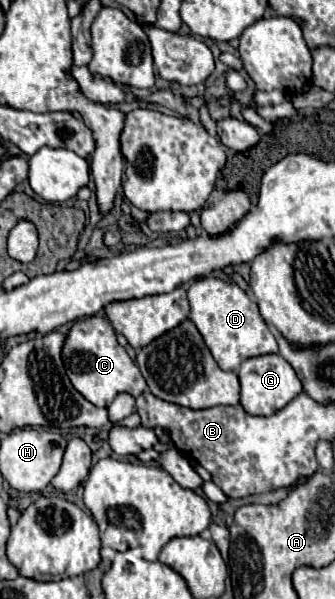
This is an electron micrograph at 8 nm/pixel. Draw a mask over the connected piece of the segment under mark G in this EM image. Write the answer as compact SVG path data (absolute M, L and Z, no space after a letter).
M275 353L245 359L239 367L239 381L241 381L241 405L251 415L273 415L303 391L299 377L293 373L293 367L281 355Z

